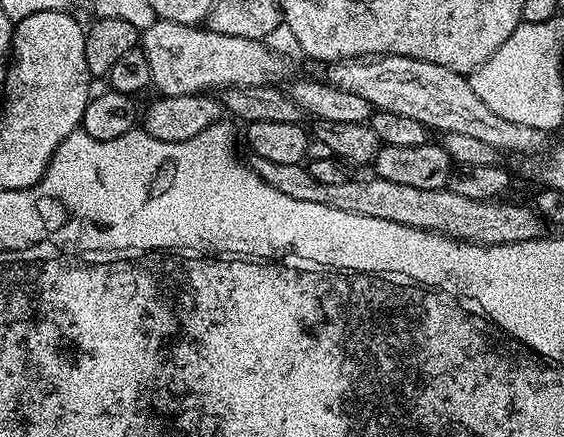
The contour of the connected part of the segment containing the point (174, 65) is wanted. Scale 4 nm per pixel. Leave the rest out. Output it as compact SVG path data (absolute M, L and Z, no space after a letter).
M160 20L151 24L151 28L147 28L140 35L139 48L147 56L147 65L151 68L152 89L157 89L158 95L167 97L220 92L232 86L271 86L280 83L279 80L284 76L287 66L286 59L271 52L271 48L267 48L262 39L223 36L223 32L215 32L200 25L184 26Z

